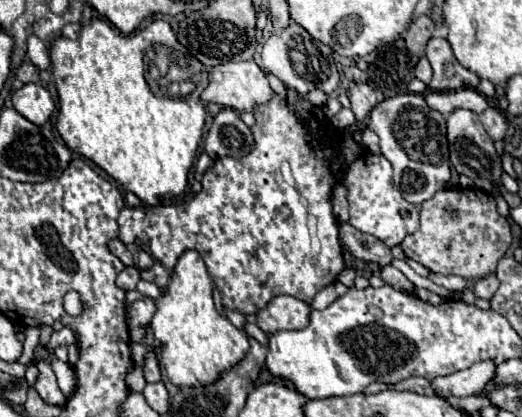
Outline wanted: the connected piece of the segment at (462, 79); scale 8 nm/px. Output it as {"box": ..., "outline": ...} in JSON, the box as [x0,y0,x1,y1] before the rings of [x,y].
{"box":[426,39,480,91],"outline":[[[430,39],[426,47],[426,57],[434,71],[428,83],[432,91],[456,91],[466,87],[476,89],[476,85],[480,83],[480,79],[472,71],[468,71],[456,61],[446,39]]]}

